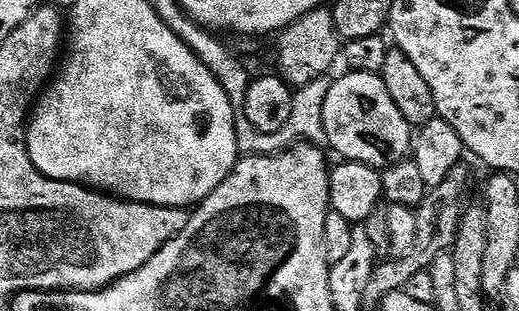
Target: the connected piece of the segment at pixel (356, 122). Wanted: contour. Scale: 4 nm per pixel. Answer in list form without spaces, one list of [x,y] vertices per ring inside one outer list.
[[[348,70],[323,99],[323,131],[333,150],[346,161],[386,169],[406,160],[413,151],[413,128],[393,105],[382,75]]]

